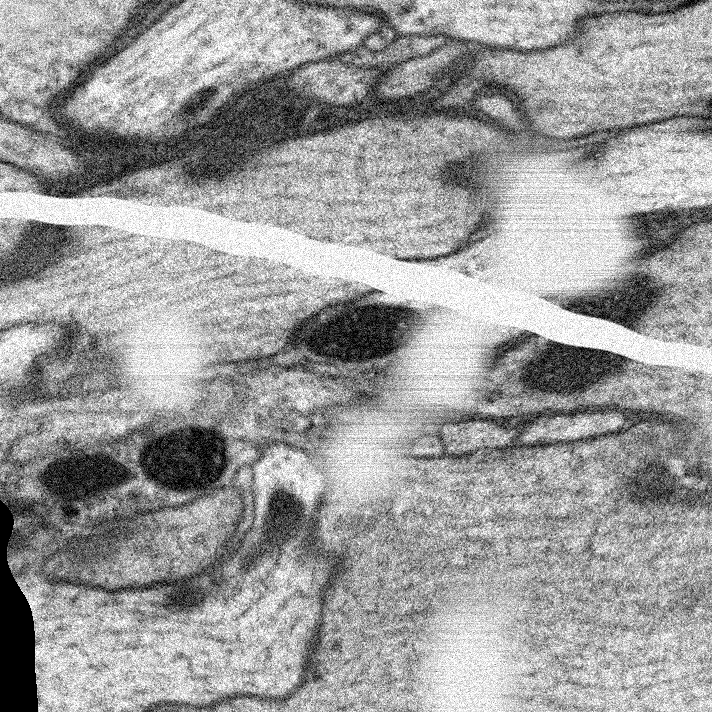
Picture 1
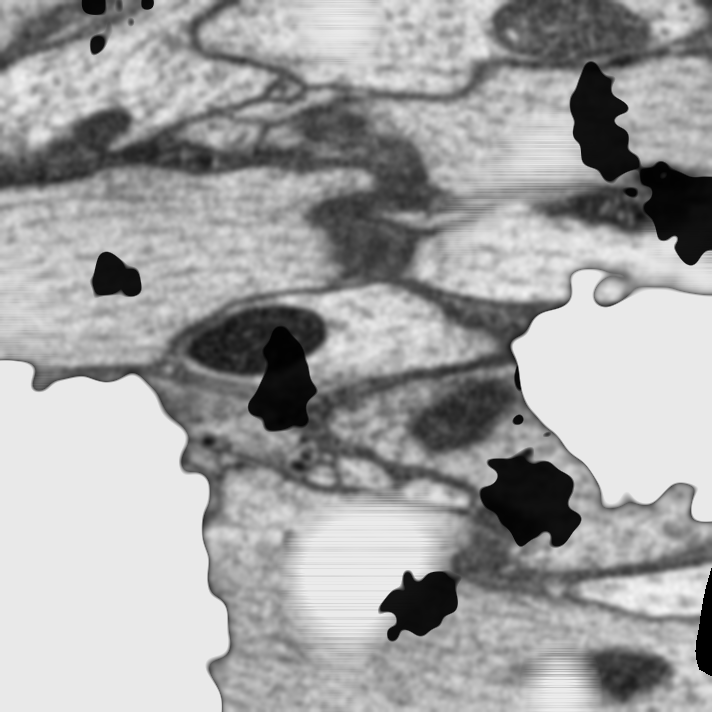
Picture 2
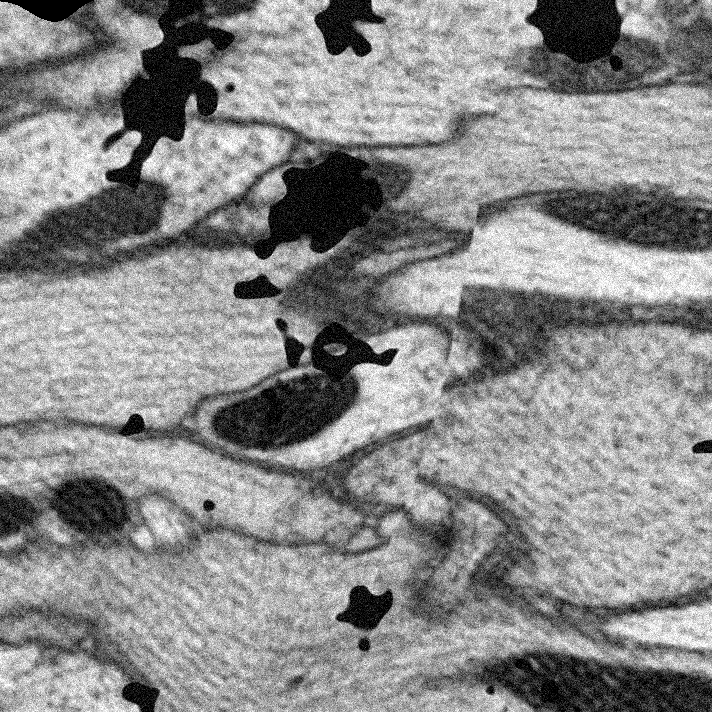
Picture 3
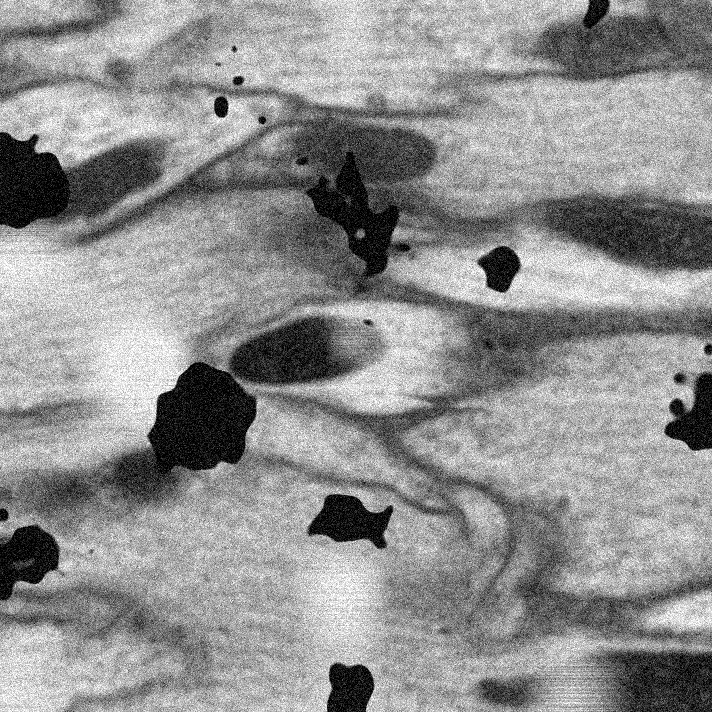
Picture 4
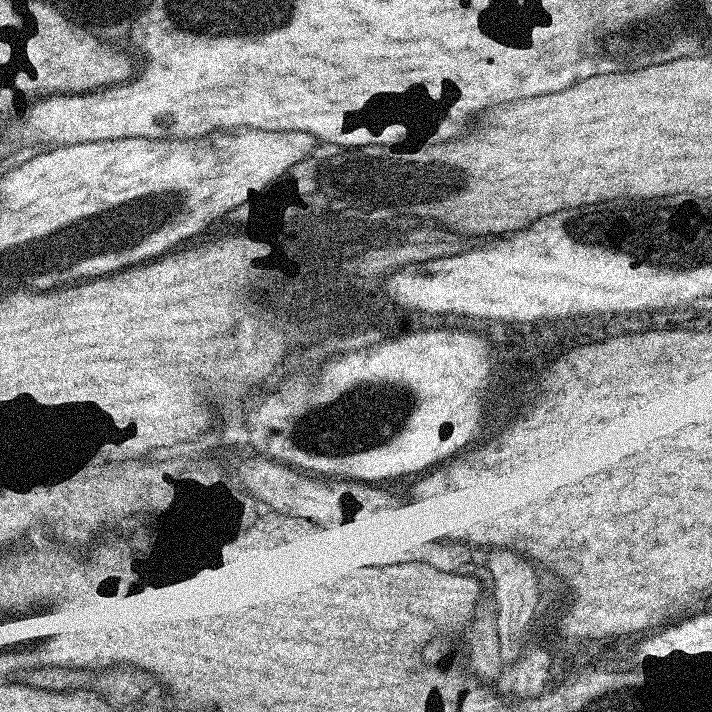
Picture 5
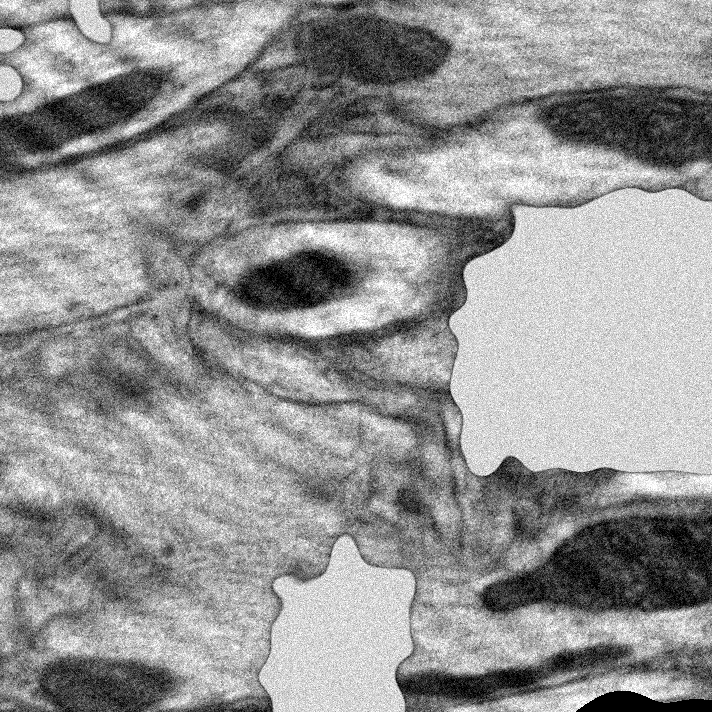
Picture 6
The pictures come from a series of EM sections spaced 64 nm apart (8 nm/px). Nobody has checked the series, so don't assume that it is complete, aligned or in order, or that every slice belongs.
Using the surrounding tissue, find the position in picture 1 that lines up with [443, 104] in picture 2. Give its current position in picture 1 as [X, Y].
[533, 55]

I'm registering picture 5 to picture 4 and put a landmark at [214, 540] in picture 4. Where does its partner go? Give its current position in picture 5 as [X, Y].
[250, 622]

